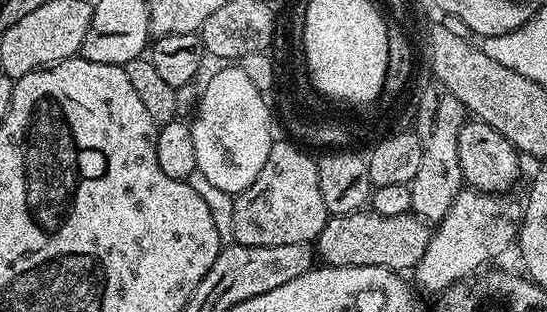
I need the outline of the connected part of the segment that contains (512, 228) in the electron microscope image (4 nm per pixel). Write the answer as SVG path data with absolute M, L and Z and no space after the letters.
M470 187L460 190L452 207L434 228L425 255L413 271L418 288L441 293L490 266L494 257L516 244L523 212L524 206L507 193L483 193Z

